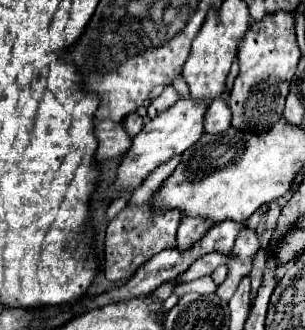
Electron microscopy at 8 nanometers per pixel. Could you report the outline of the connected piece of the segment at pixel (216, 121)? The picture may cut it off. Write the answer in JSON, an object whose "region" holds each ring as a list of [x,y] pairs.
{"region":[[[216,99],[206,113],[206,133],[222,133],[230,127],[230,107],[226,107],[226,99]]]}

